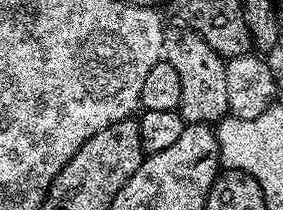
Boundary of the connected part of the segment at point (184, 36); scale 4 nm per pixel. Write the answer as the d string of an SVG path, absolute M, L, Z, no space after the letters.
M170 24L162 32L162 56L180 76L180 104L177 111L187 124L217 124L230 114L226 62L196 32L186 26Z

